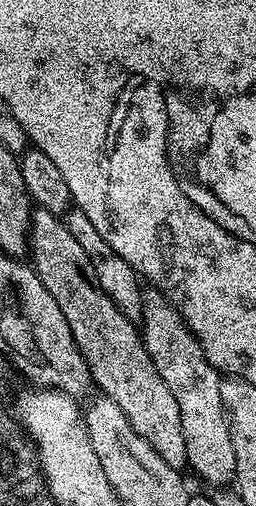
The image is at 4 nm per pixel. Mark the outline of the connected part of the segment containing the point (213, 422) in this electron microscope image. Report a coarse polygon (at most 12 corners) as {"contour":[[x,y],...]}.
{"contour":[[159,290],[140,333],[176,396],[189,469],[236,479],[222,378]]}

